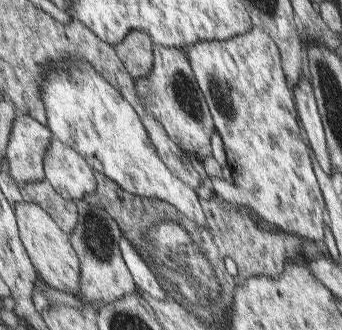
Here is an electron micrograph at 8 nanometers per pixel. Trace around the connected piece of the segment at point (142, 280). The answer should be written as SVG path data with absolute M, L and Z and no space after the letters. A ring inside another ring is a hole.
M122 236L122 258L126 262L130 274L134 279L135 285L139 290L142 290L143 293L148 293L156 300L164 300L166 294L164 294L164 288L160 286L157 276L152 274L150 270L149 263L144 258L142 258L142 253L136 248L136 246L131 244L131 240L124 238ZM146 260L146 262L144 262Z

